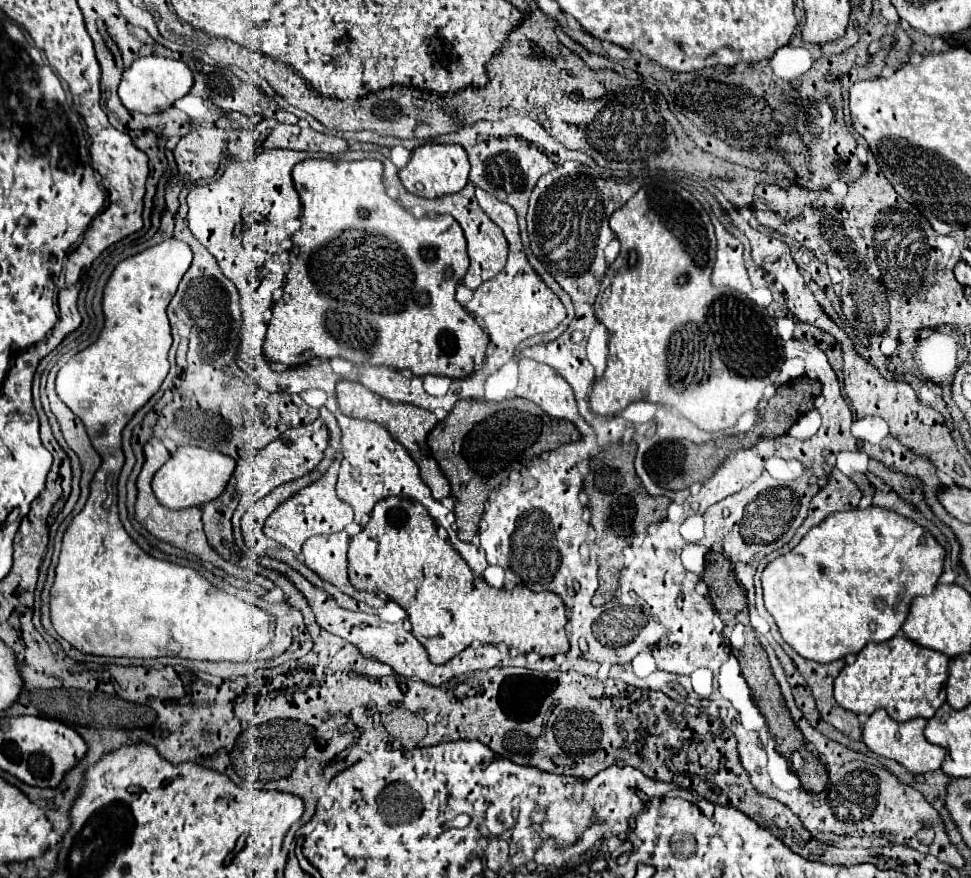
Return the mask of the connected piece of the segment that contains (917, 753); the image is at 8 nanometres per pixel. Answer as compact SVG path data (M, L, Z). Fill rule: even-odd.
M877 710L873 716L869 716L869 720L863 726L863 742L875 754L879 754L883 758L897 760L899 764L903 764L913 774L931 772L931 770L941 768L947 750L927 742L927 738L923 736L925 724L927 724L925 718L913 718L913 720L907 720L907 722L897 722L885 710Z

